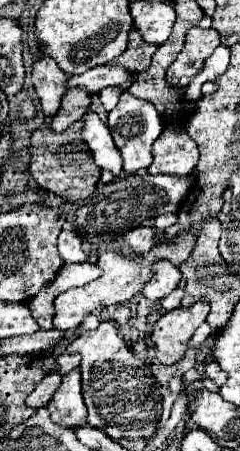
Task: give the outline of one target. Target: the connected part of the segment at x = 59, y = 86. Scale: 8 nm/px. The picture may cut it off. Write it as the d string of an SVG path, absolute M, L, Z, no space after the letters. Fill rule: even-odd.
M38 55L34 69L32 69L32 83L34 83L36 95L40 99L42 111L48 119L58 113L62 95L68 89L66 79L68 79L68 75L60 71L60 67L54 63L54 59Z

